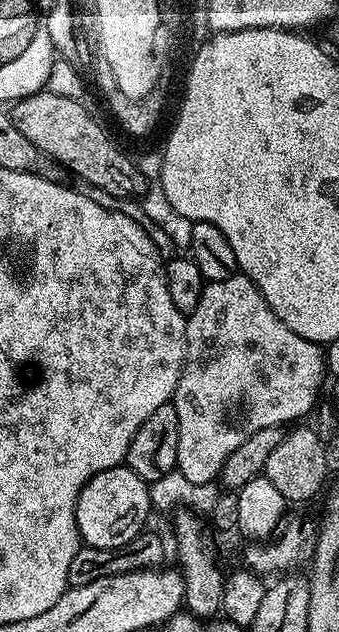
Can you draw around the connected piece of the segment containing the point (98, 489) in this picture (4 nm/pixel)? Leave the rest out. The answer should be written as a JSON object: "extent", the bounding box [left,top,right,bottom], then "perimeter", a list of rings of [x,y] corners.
{"extent":[76,464,152,549],"perimeter":[[[125,464],[112,467],[108,471],[100,471],[80,491],[76,499],[76,527],[78,528],[79,538],[91,549],[111,549],[112,547],[124,547],[135,537],[137,533],[143,532],[147,528],[146,520],[152,514],[150,501],[150,486],[147,482],[140,479]]]}

